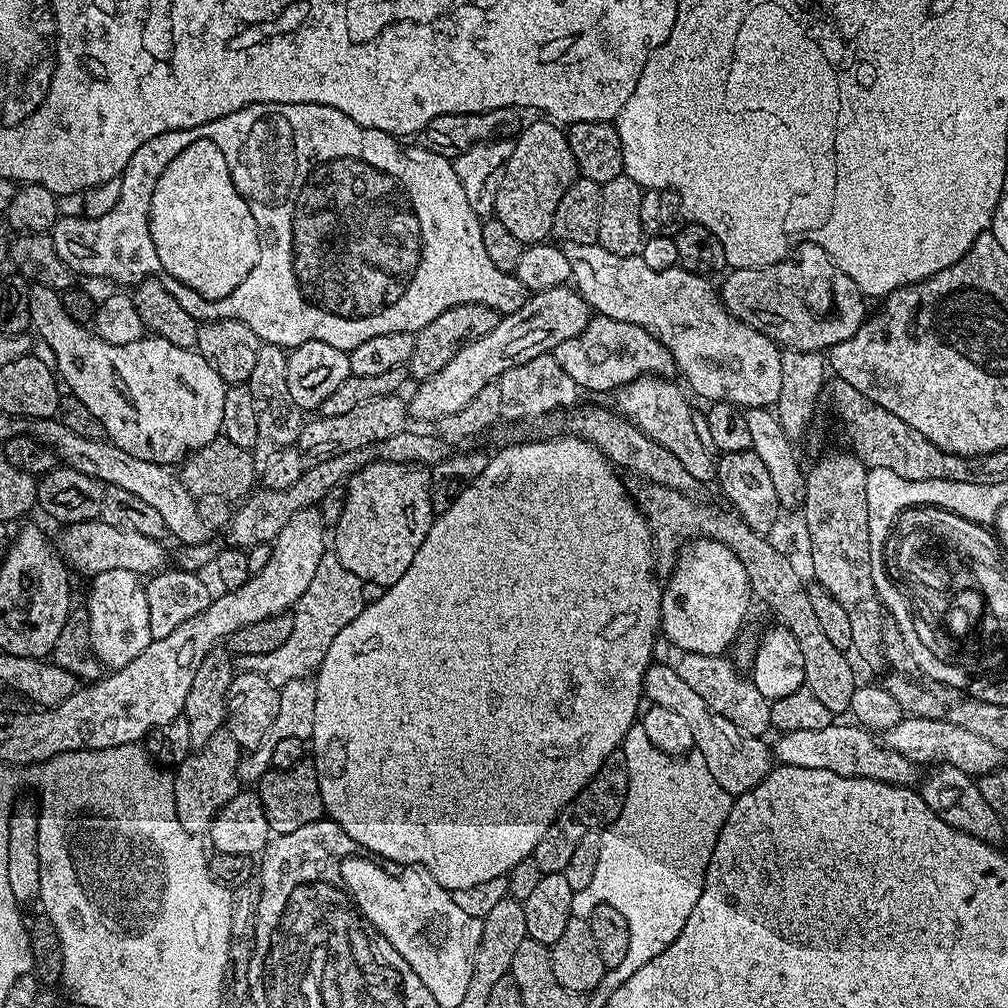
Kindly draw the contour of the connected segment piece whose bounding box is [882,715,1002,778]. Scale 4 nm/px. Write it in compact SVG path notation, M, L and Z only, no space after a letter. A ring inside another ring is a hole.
M905 715L889 732L883 733L882 743L885 748L915 760L917 765L949 764L973 778L993 772L1002 764L1000 760L1002 753L998 746L994 746L994 742L986 738L978 738L978 734L970 734L970 730L965 730L962 726L954 726L952 722L938 722L928 718Z

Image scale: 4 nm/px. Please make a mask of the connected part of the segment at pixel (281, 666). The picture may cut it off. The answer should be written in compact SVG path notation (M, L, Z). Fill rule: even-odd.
M324 555L322 562L318 562L318 570L314 570L310 586L306 586L306 594L302 594L300 601L291 609L290 638L286 638L278 650L270 650L270 654L240 656L239 671L262 674L262 678L277 686L311 677L319 668L322 658L326 658L330 642L338 638L338 630L342 630L342 626L350 626L350 622L354 622L354 618L358 618L364 609L363 585L364 581L358 578L358 574L346 570L336 555Z

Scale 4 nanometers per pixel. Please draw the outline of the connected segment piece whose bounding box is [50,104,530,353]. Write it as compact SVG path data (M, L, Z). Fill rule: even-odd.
M251 104L242 110L234 110L234 114L226 114L222 118L214 118L214 122L206 122L197 128L187 128L186 130L170 130L166 134L158 134L154 138L150 138L146 142L142 142L142 146L138 146L138 150L134 150L134 158L130 158L130 162L124 167L124 171L120 173L119 180L122 182L122 194L118 194L118 203L114 205L114 210L110 210L110 214L102 214L102 218L88 218L85 215L72 217L69 214L64 214L57 219L56 223L50 229L50 235L54 242L54 250L58 250L58 258L62 258L62 262L66 262L66 266L73 274L80 272L84 276L101 276L104 280L113 280L116 286L124 286L120 284L128 284L127 286L135 286L144 280L151 280L155 278L158 282L162 282L162 286L166 286L166 291L182 305L182 310L186 310L186 314L190 314L198 322L207 322L210 320L241 320L246 322L246 326L250 326L250 330L254 330L254 334L258 334L258 338L265 344L277 344L279 348L291 350L302 346L302 342L310 342L317 340L318 342L326 342L330 346L338 346L338 350L343 352L351 352L354 346L362 346L362 342L366 342L369 338L378 338L378 334L390 334L391 332L407 332L409 330L419 330L426 327L430 322L434 322L434 318L438 318L438 314L446 314L446 310L450 310L454 306L462 306L463 304L485 304L493 308L495 312L507 314L518 310L529 298L528 289L522 286L522 282L511 272L503 272L498 270L498 266L494 266L494 262L490 262L490 257L486 254L486 245L482 243L482 220L481 217L474 214L474 210L470 210L470 202L466 202L466 193L462 190L462 182L458 182L458 174L456 173L456 165L447 156L439 156L437 152L431 152L419 146L407 148L407 143L401 142L397 137L390 135L388 132L382 130L374 130L366 126L358 126L358 122L354 122L354 118L346 118L346 114L342 114L342 110L334 110L330 106L322 106L321 104ZM193 140L209 140L214 142L214 146L218 146L218 150L222 150L222 154L228 159L228 169L232 175L234 186L242 194L242 198L252 208L254 214L254 222L258 226L258 234L260 235L260 253L258 254L258 262L254 266L254 270L250 270L250 274L246 274L246 278L242 282L242 286L238 286L238 290L234 290L234 294L230 294L221 300L207 300L202 298L194 290L190 290L190 286L186 286L182 282L178 282L178 278L174 278L169 272L164 271L162 262L158 262L158 250L154 250L154 238L150 238L150 198L154 198L154 186L158 186L158 178L162 178L162 170L166 170L166 166L170 166L170 162L174 158L178 158L178 154L182 154L182 150L186 150L186 146L192 143Z

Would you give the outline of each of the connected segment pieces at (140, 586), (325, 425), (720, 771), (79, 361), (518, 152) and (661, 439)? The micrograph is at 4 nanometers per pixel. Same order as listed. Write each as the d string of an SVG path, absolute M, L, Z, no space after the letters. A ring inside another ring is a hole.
M106 570L102 574L91 577L92 589L88 592L88 617L90 618L90 638L96 651L96 656L105 669L115 670L126 666L126 662L134 662L142 650L152 639L150 634L150 606L146 603L145 581L137 573L130 570Z
M393 394L382 398L370 398L366 402L362 402L362 406L357 406L355 410L350 410L347 414L317 415L316 420L310 421L309 424L307 421L301 427L300 436L294 445L300 452L305 468L313 468L318 466L318 462L326 462L338 454L346 454L346 450L358 450L358 446L382 442L382 438L394 438L394 434L405 431L410 424L410 413L408 411L408 400L402 397L403 395Z
M713 715L712 725L700 729L693 727L692 733L696 739L695 751L706 762L706 770L714 774L714 782L722 786L728 795L735 798L754 790L768 776L774 767L774 752L771 747L764 745L765 741L758 736L747 736L734 722L724 716Z
M69 316L58 318L58 324L54 324L52 328L39 328L38 330L42 330L42 335L39 336L39 339L52 351L53 357L51 356L51 359L54 361L55 371L58 373L63 387L71 395L81 400L86 406L86 410L90 410L90 414L94 414L94 418L99 422L103 435L122 450L126 450L126 454L134 454L134 458L142 458L146 462L176 466L202 446L206 446L212 440L215 440L217 436L221 435L222 402L224 401L226 385L224 379L218 374L218 370L214 370L214 366L210 366L210 362L206 362L206 358L202 358L199 352L190 348L183 348L182 346L174 346L174 342L166 342L161 336L153 336L151 334L145 335L144 339L138 342L126 342L126 346L110 346L110 342L102 342L102 338L98 338L95 331L89 330L85 325L78 322L74 322L74 318Z
M548 118L533 119L530 126L526 126L526 130L522 130L520 135L514 141L514 154L510 154L510 162L506 162L506 174L502 174L502 186L498 186L498 198L496 199L495 219L502 222L502 226L506 226L506 230L510 230L510 234L514 234L514 238L518 238L524 245L538 244L547 241L552 236L552 223L554 222L554 210L558 210L558 202L562 202L562 194L566 194L566 190L570 190L570 186L578 178L576 171L576 163L574 162L574 153L570 150L570 142L568 141L568 133L559 123L553 122Z
M639 376L637 380L631 380L619 389L617 396L620 397L617 398L615 407L619 415L639 426L645 434L654 438L654 442L666 446L666 450L670 450L670 454L674 454L674 458L678 458L678 462L682 462L682 466L686 466L694 478L705 482L715 481L717 457L706 443L701 429L700 432L696 429L692 408L684 397L685 389L672 383L676 382L662 376Z

